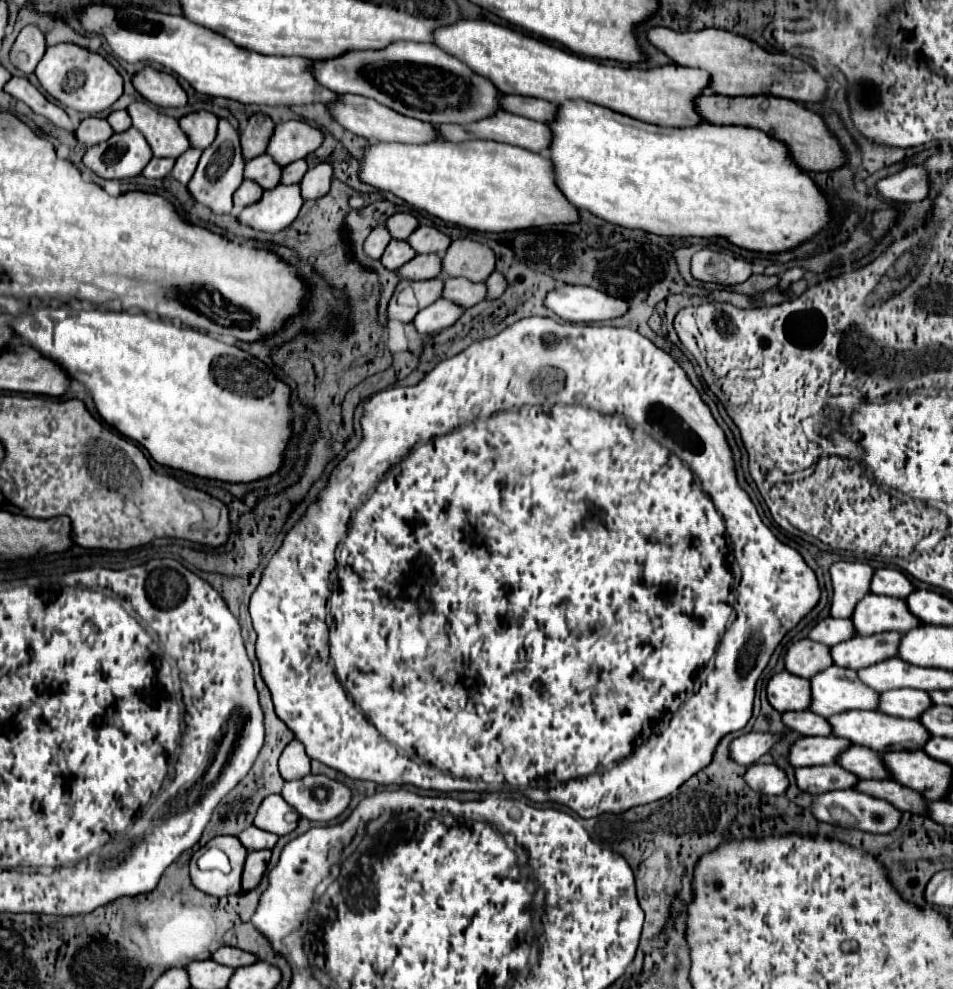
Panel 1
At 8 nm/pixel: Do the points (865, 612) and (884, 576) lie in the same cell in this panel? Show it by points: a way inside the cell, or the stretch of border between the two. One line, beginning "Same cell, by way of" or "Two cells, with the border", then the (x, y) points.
Two cells, with the border (871, 593), (878, 594), (881, 596), (892, 596), (906, 600)

